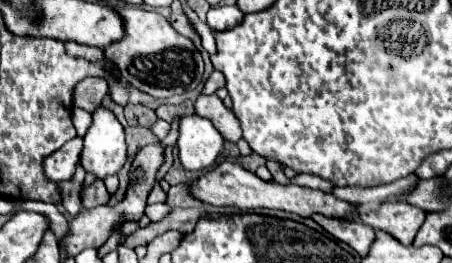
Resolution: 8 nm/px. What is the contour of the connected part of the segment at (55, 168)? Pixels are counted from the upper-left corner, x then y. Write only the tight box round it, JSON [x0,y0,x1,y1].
[44,137,82,181]

